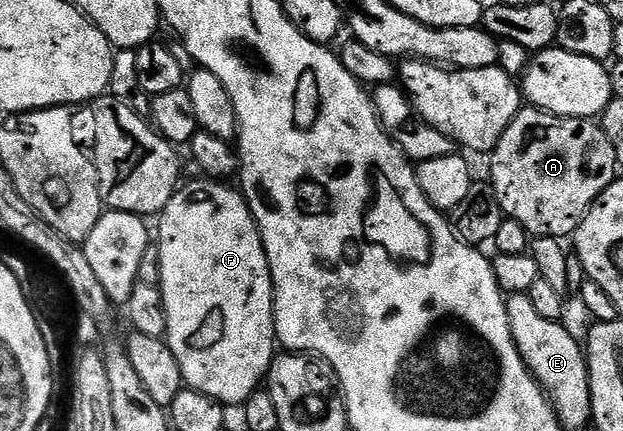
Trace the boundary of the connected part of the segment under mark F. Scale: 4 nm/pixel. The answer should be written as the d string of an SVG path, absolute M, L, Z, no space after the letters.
M207 178L199 179L194 181L193 184L186 185L187 183L185 183L183 186L177 187L176 192L170 198L170 202L158 216L158 221L160 220L158 243L160 245L160 265L162 266L159 289L166 306L166 330L168 331L166 343L170 346L170 350L182 370L187 387L196 388L202 394L220 401L225 406L231 406L231 404L240 406L253 392L261 387L262 381L267 377L269 368L272 367L274 353L278 348L276 305L272 303L272 275L270 274L264 243L260 237L260 228L256 225L252 211L248 209L247 200L235 187L233 187L234 189L228 188L232 186L227 183Z

